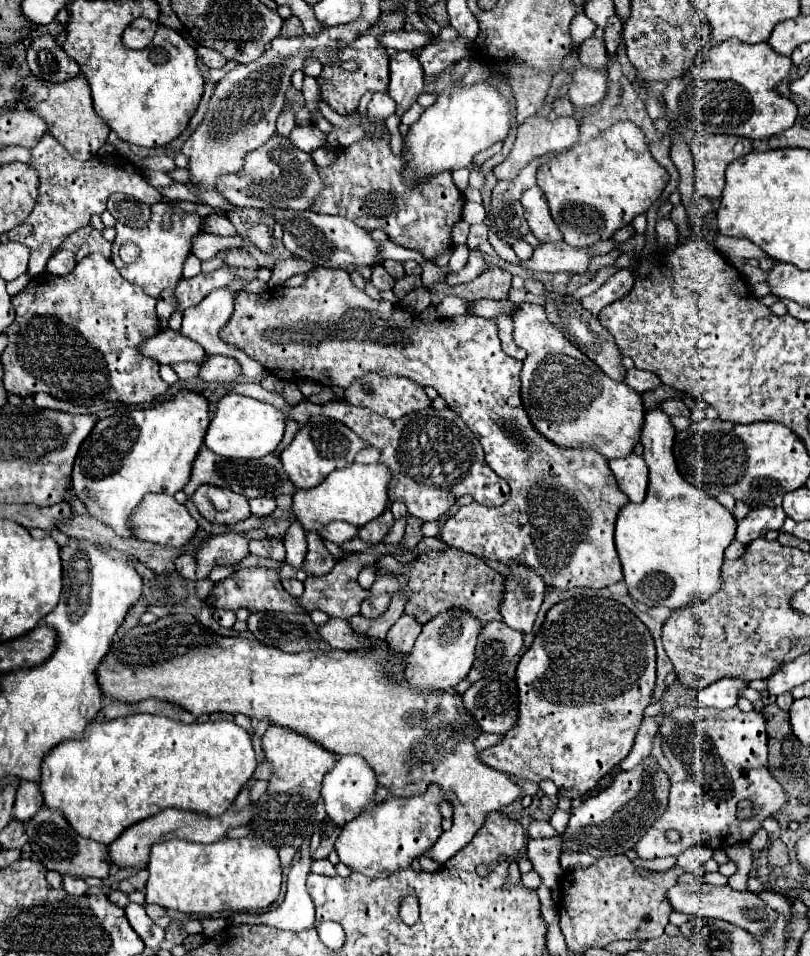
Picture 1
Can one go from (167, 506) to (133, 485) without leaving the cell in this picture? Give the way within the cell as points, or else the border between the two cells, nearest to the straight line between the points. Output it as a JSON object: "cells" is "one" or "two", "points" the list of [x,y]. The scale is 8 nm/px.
{"cells":"two","points":[[134,536],[130,526],[127,525],[127,521],[130,519],[133,511],[139,507],[144,496],[151,493],[174,494]]}

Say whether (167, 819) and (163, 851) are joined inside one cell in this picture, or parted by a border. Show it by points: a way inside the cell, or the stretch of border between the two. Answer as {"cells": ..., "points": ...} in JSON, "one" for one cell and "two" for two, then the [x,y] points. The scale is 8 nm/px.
{"cells":"two","points":[[146,869],[152,846],[159,841],[182,839],[188,842],[211,844],[212,842],[223,840],[225,837]]}

